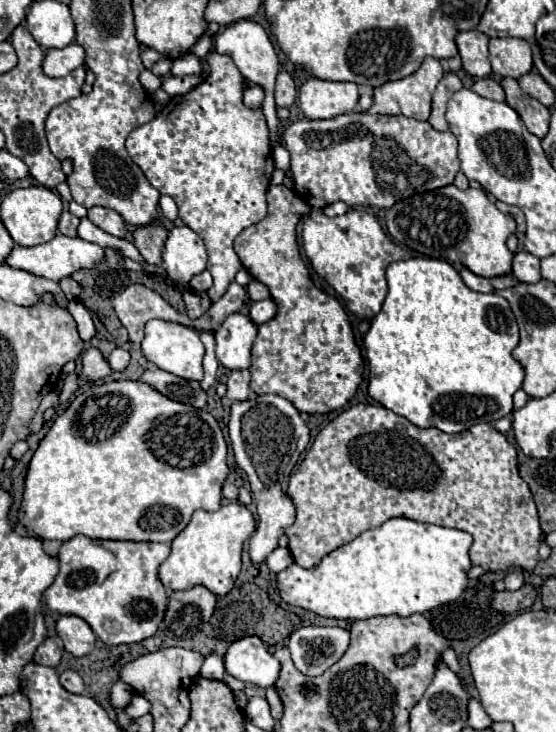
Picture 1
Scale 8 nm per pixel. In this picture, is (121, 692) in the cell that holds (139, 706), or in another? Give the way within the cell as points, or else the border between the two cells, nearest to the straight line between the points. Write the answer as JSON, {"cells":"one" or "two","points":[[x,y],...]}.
{"cells":"two","points":[[127,712],[127,708],[132,704],[132,699],[137,694]]}

